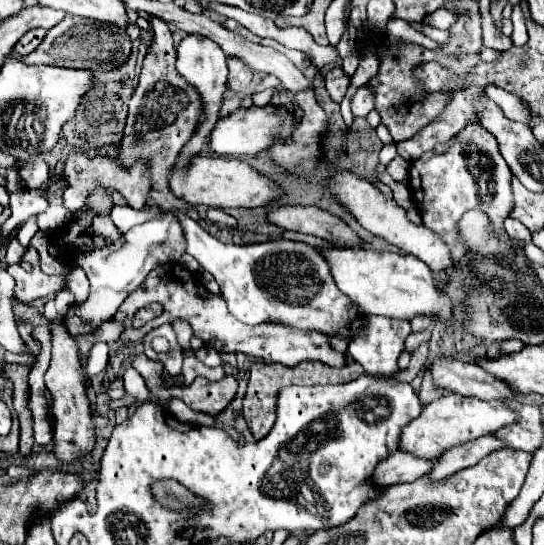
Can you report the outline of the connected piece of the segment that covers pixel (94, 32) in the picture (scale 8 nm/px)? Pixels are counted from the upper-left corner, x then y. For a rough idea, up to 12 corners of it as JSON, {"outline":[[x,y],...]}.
{"outline":[[65,16],[25,64],[113,70],[123,28]]}

